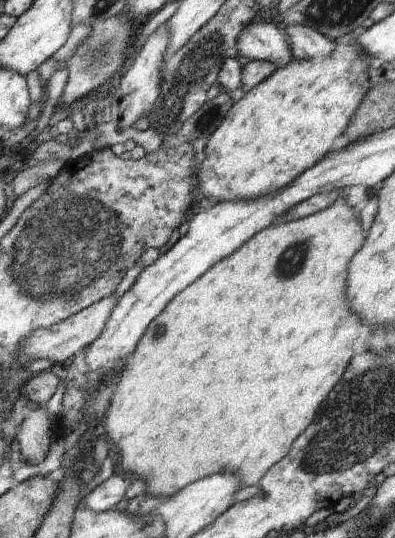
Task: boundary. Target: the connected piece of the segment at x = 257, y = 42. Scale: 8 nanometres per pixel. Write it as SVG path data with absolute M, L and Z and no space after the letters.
M265 18L247 23L236 37L234 49L249 60L265 60L274 63L275 67L288 64L292 58L281 25Z

